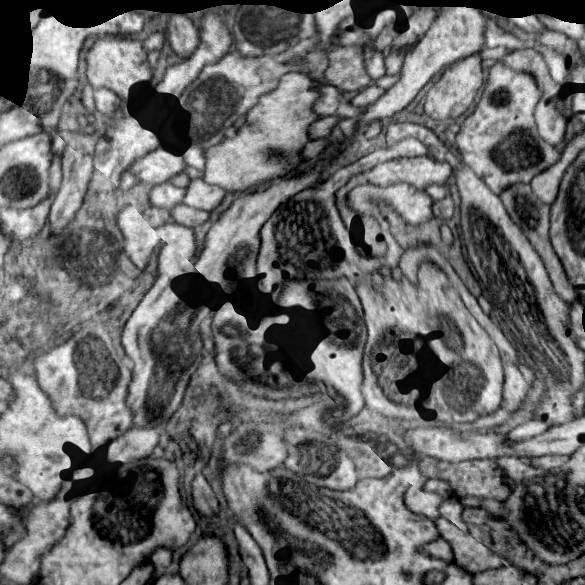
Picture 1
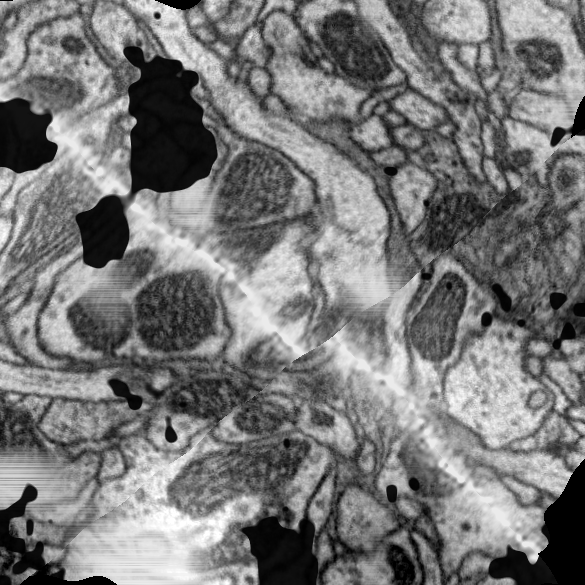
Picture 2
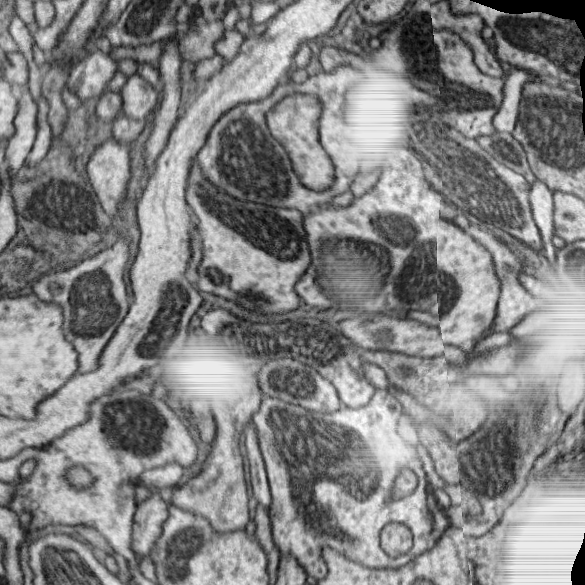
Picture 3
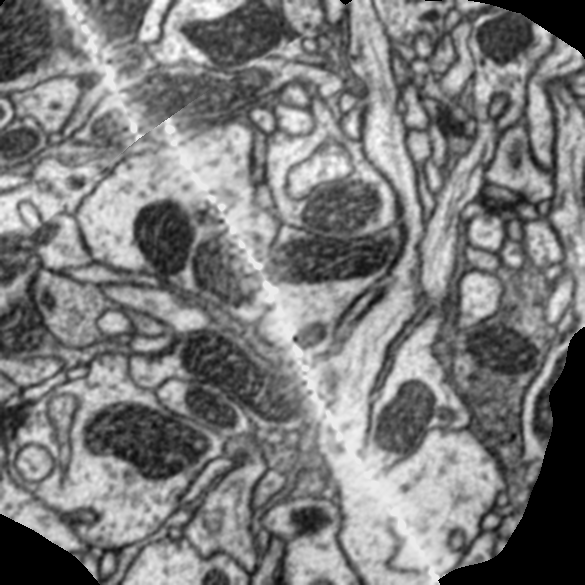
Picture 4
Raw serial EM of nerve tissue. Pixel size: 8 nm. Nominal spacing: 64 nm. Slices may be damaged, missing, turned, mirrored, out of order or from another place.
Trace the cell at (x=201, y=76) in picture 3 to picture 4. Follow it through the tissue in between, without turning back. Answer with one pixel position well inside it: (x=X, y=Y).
(x=435, y=181)

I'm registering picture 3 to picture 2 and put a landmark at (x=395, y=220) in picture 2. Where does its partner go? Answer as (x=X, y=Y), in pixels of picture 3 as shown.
(x=134, y=207)

